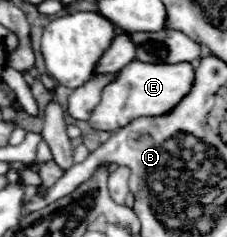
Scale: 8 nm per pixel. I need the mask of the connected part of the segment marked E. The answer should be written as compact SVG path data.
M131 61L119 71L119 79L103 89L101 103L95 107L89 123L97 131L115 131L137 117L157 117L171 113L191 91L195 67L191 63L143 63Z

